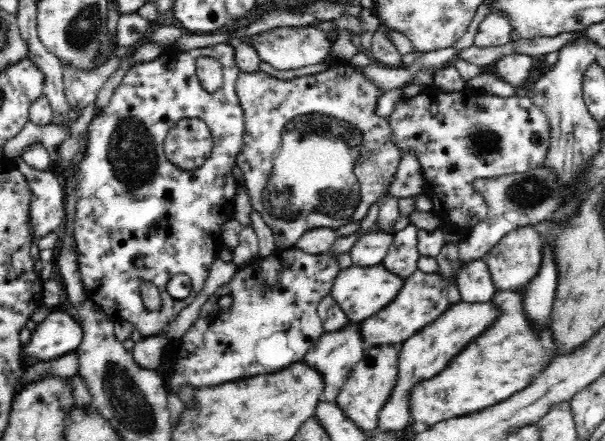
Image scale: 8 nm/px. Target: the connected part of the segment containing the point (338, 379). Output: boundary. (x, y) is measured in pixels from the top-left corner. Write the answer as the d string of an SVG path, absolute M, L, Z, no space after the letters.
M350 323L347 327L336 332L325 332L302 358L302 363L312 367L312 369L316 370L316 373L320 374L324 382L322 397L324 401L336 401L344 382L347 380L352 368L354 368L354 364L362 358L363 351L367 348L364 341L362 341L362 337L360 337L358 328L359 323Z

